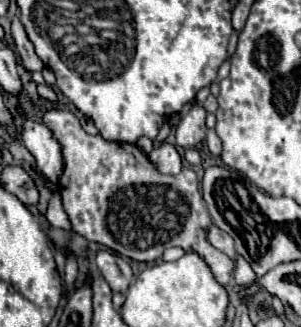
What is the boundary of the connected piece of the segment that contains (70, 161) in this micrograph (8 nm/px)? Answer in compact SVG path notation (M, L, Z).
M47 110L43 114L43 124L51 130L53 138L61 144L63 154L63 174L59 176L59 192L63 198L63 208L69 216L71 228L91 242L99 242L113 252L139 260L139 262L155 262L167 248L179 246L185 252L195 250L213 270L219 282L227 284L231 280L233 262L227 254L219 252L215 246L207 242L207 230L213 224L211 216L203 204L203 196L199 192L197 174L191 168L183 168L177 176L161 174L149 156L137 144L121 144L103 140L99 134L87 134L79 118L67 110Z

